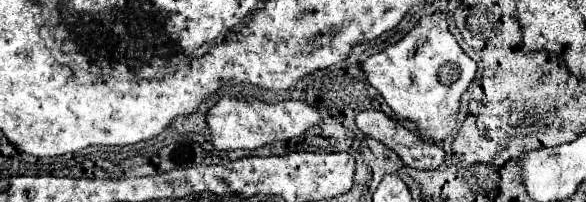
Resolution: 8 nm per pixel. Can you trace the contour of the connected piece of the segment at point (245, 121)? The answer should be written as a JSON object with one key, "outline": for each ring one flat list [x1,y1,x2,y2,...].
{"outline":[[224,95,206,113,206,123,212,133,214,149,236,151,236,149,258,149,278,139,298,137,306,133,310,127,314,127,316,123,320,123,320,113,314,107,306,105,304,101,296,101,296,99,266,103,260,99,248,99,244,95,238,95,238,97]]}

